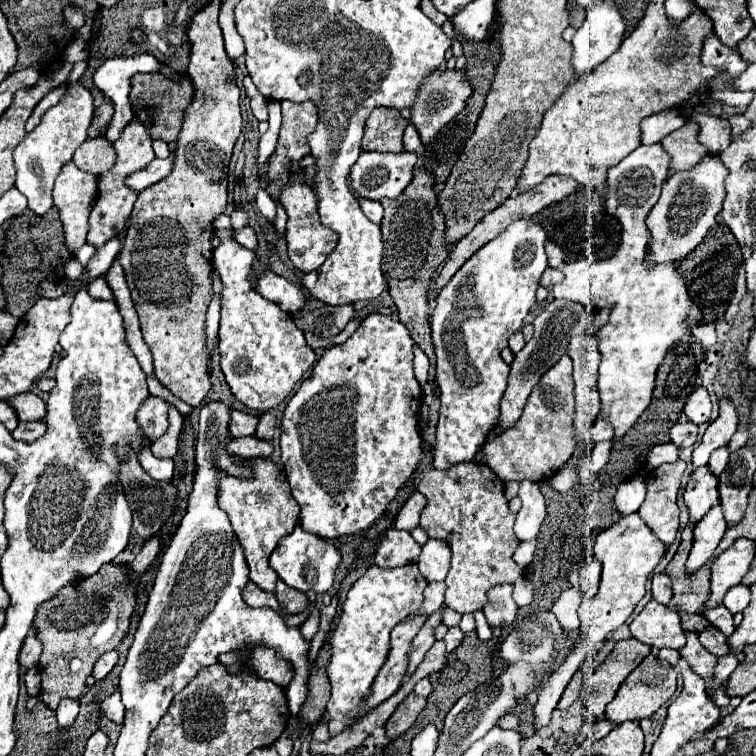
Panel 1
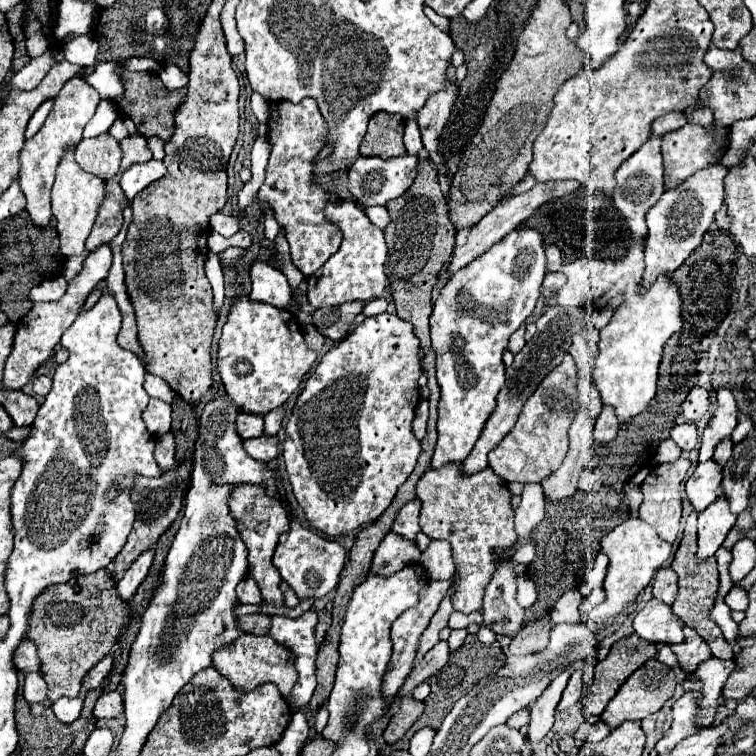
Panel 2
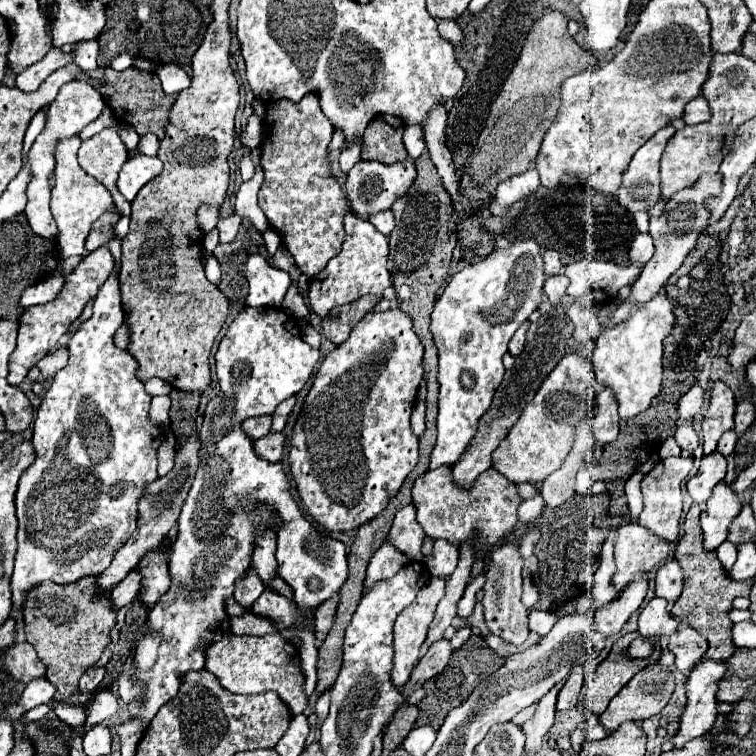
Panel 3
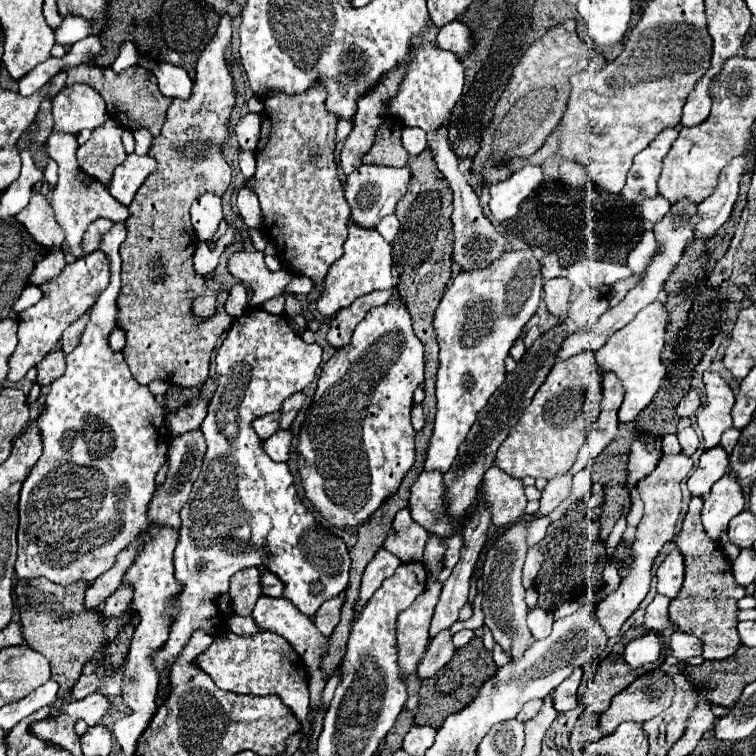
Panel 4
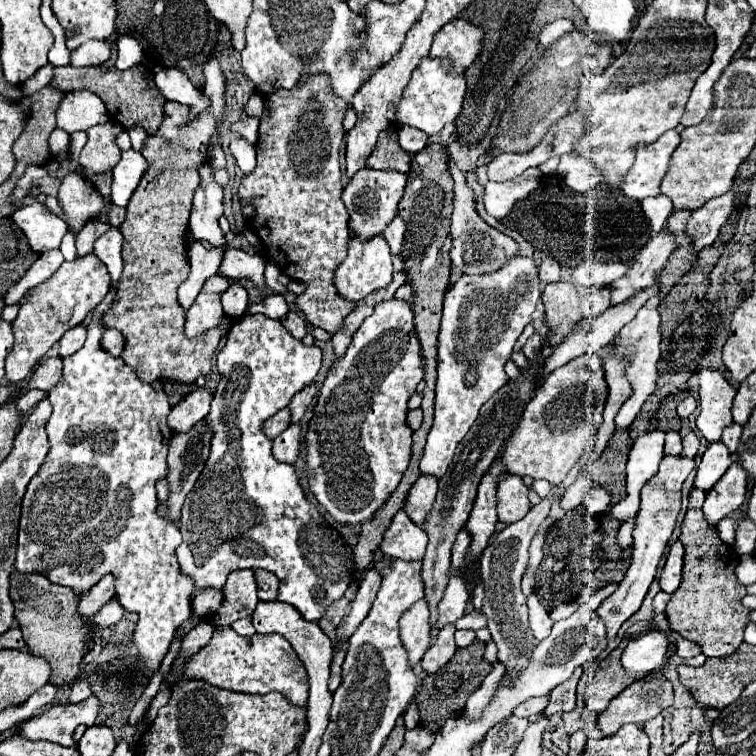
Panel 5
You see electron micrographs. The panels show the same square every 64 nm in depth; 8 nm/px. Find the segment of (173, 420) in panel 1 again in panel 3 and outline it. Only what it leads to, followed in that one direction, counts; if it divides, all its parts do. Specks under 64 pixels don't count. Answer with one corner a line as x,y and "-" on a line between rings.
170,434
158,450
158,477
166,476
172,470
172,466
174,466
174,436

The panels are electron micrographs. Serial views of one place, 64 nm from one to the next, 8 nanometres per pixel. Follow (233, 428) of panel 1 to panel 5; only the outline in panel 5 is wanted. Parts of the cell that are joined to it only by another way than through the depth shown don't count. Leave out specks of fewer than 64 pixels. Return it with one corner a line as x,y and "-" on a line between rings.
284,408
280,412
276,412
270,420
266,420
266,436
268,438
276,438
278,434
282,434
286,428
290,426
290,408

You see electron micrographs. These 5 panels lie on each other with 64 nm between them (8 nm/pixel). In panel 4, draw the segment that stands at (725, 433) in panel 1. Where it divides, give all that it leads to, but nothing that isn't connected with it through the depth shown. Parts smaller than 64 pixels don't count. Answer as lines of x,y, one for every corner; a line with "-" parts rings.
704,372
702,382
704,404
696,416
696,422
702,430
706,448
714,448
720,444
722,432
732,426
730,410
734,406
734,392
716,372

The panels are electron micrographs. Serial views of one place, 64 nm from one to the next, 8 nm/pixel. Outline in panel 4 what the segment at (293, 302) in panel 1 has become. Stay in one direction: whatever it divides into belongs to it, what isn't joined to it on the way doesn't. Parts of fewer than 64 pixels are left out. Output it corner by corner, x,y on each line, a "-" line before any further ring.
234,252
228,260
228,270
234,278
250,284
254,292
252,306
260,306
262,302
282,294
292,280
292,274
284,268
270,272
264,264
262,252

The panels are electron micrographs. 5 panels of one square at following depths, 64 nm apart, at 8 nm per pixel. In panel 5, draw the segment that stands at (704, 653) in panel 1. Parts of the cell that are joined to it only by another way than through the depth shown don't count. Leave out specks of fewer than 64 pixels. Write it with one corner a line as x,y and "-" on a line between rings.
678,638
678,640
676,640
676,654
678,654
680,658
692,658
692,656
696,656
696,654
700,654
700,652
702,652
702,648
694,646
694,642
684,640
684,638

